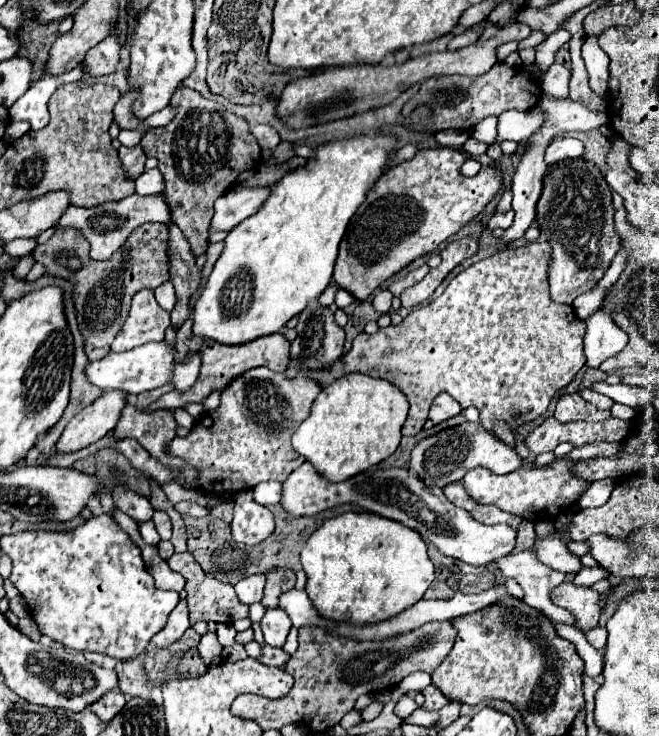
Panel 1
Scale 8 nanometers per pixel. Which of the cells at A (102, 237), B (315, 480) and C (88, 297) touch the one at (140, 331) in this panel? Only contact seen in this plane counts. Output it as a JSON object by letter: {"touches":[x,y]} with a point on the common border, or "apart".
{"A":"apart","B":"apart","C":{"touches":[128,313]}}

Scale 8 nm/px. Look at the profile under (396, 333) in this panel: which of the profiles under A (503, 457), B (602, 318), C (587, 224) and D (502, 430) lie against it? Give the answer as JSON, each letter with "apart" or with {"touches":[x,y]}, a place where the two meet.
{"A":{"touches":[486,429]},"B":{"touches":[583,343]},"C":{"touches":[547,275]},"D":{"touches":[502,421]}}

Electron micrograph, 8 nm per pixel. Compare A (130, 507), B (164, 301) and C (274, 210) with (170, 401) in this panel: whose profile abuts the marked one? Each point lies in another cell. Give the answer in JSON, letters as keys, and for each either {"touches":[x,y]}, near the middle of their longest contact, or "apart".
{"A":"apart","B":"apart","C":{"touches":[240,344]}}

